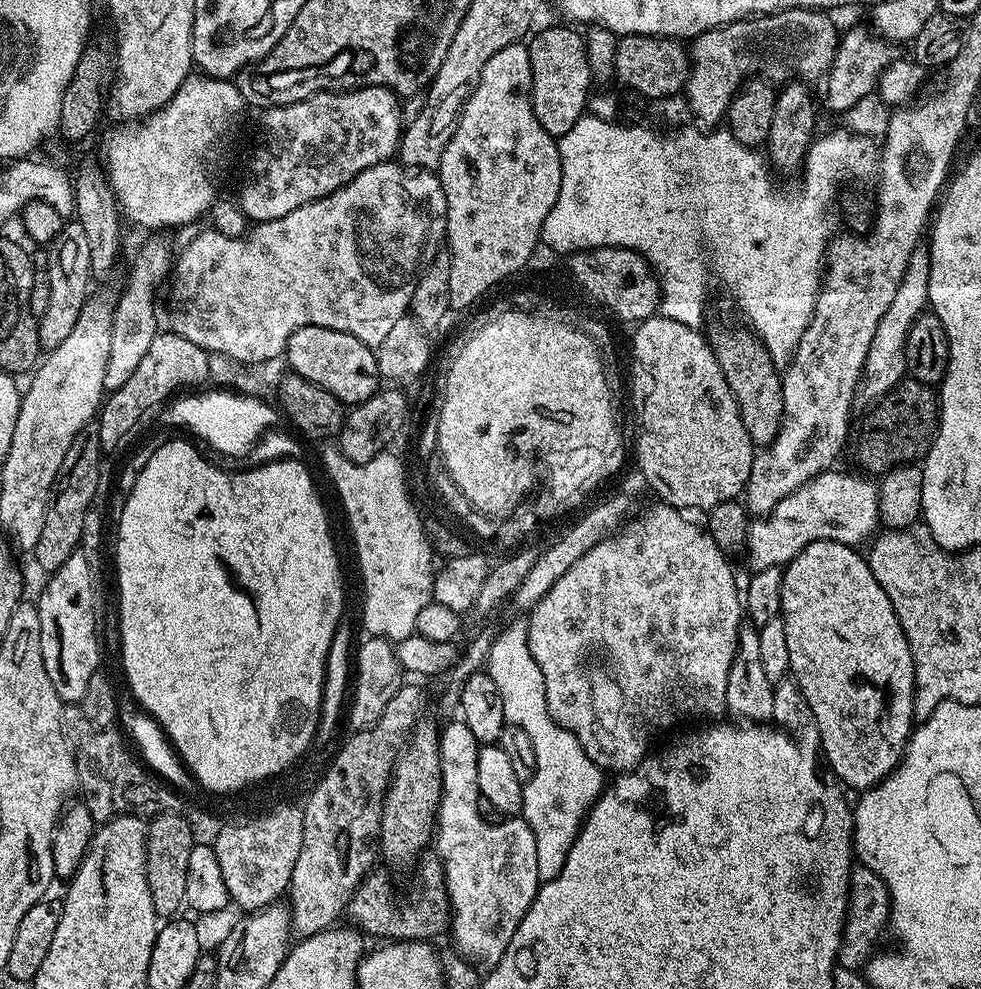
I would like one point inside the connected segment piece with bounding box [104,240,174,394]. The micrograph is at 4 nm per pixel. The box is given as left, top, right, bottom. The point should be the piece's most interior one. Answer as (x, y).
(134, 326)

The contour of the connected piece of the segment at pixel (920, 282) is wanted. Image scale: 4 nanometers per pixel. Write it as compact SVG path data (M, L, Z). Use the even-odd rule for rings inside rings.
M927 247L914 250L910 262L906 266L906 274L898 286L898 294L894 294L894 302L890 302L890 310L882 314L882 322L878 322L878 330L874 330L874 342L870 342L870 354L866 354L864 371L860 374L860 384L856 387L854 397L857 405L871 406L880 397L886 395L892 387L905 379L908 371L904 347L912 329L912 323L925 315L929 307L928 283L930 282L930 262Z

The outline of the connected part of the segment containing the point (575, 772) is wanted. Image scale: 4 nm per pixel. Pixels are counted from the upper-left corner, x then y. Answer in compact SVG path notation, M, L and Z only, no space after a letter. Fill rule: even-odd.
M516 668L516 676L496 676L494 682L498 686L498 694L502 694L502 710L505 725L513 724L526 730L527 737L533 742L534 762L533 778L524 784L524 811L522 820L528 823L532 831L530 843L538 850L538 874L541 881L553 880L566 866L566 858L572 849L584 817L588 815L593 804L600 799L600 793L606 780L602 770L586 754L586 750L578 742L578 738L570 730L563 728L550 713L546 702L546 686L540 668Z

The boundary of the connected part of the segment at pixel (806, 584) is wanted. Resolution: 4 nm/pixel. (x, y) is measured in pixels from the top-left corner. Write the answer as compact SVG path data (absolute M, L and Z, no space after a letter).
M810 542L806 550L802 550L788 564L785 564L782 571L782 606L780 615L784 621L786 630L786 646L790 650L790 676L800 688L802 694L817 719L818 734L820 735L819 751L824 751L832 772L844 784L852 788L867 790L876 787L881 780L885 780L894 769L900 764L904 757L904 750L908 746L909 739L914 731L914 662L910 654L910 646L906 642L906 634L902 634L902 626L898 622L898 614L894 614L894 606L890 606L890 598L886 598L886 590L878 586L878 578L870 570L867 559L860 556L855 547L842 542Z

